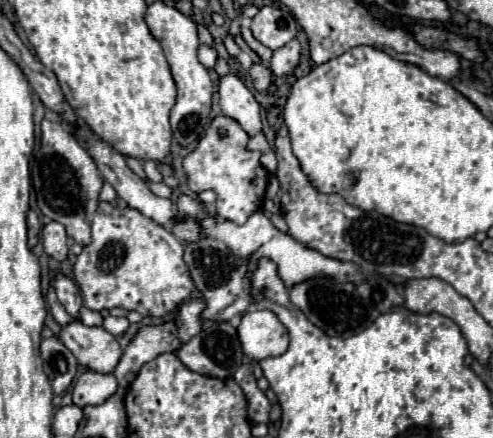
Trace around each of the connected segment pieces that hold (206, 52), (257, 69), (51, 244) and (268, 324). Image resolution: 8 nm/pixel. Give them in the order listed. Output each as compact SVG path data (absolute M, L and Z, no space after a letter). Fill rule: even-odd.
M202 44L202 46L198 48L198 60L200 60L206 68L214 68L216 58L218 58L218 54L216 54L214 46L206 46L206 44Z
M254 64L252 70L250 70L250 78L252 78L252 84L256 90L266 90L270 86L270 80L272 80L272 72L268 66L262 66L262 64Z
M48 222L42 228L42 246L46 254L58 262L68 258L68 236L60 222Z
M252 308L242 314L238 324L238 340L242 352L252 360L264 360L286 352L288 334L274 312Z

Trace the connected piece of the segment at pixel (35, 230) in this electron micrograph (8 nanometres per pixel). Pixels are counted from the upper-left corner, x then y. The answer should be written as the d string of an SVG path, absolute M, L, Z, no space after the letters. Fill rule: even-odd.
M28 210L28 246L30 246L30 248L34 248L34 246L38 244L40 228L42 228L42 224L40 224L36 212L34 212L34 210Z

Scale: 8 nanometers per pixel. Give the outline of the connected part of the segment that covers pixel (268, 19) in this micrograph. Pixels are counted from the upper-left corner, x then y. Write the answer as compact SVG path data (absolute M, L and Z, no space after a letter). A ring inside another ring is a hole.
M276 6L260 8L260 12L252 18L250 30L252 30L254 38L258 42L262 42L264 46L268 46L270 50L282 48L298 32L294 16L288 10L282 10Z

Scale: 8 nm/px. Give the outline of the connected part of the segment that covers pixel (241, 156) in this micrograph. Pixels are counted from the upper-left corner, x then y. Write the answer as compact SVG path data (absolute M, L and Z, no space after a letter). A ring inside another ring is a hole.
M218 116L210 122L196 150L184 158L184 170L192 192L200 194L202 190L214 190L218 196L214 202L216 212L222 218L230 218L232 222L242 224L264 204L268 170L260 164L260 154L246 148L248 134L244 130L230 130L230 122L238 128L238 124L226 116ZM220 130L226 132L224 138L220 136Z

